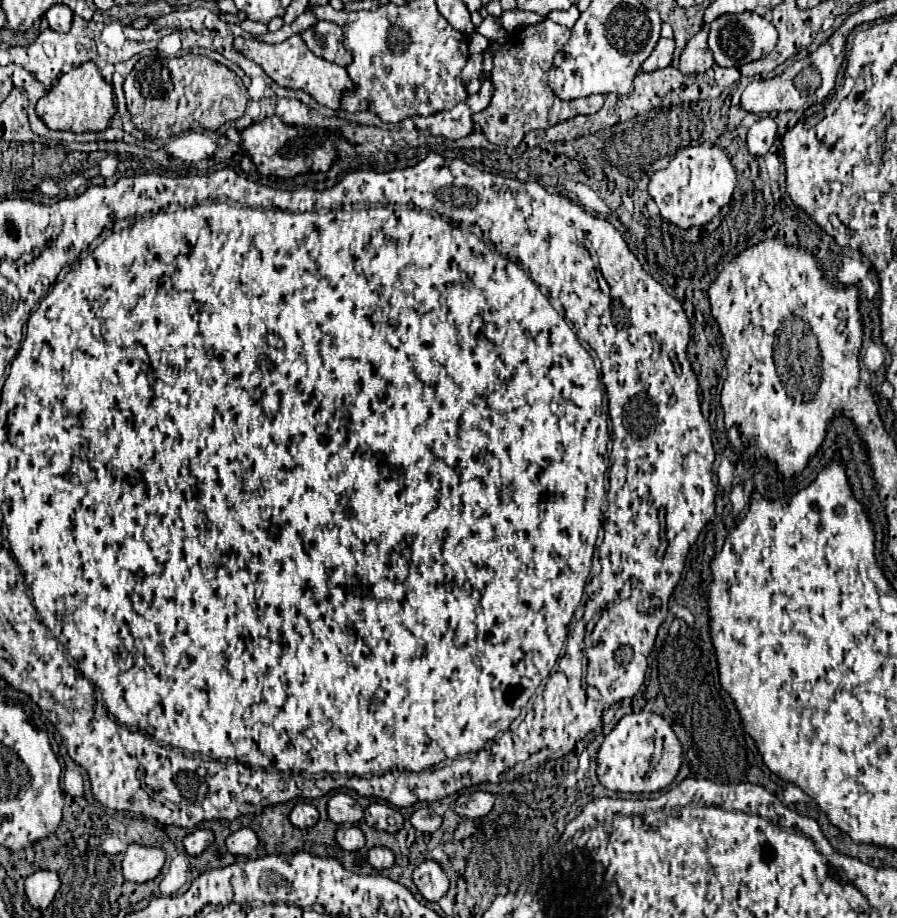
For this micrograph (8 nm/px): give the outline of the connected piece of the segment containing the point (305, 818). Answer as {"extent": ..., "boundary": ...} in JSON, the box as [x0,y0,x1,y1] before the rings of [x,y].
{"extent":[289,802,319,828],"boundary":[[[299,802],[299,804],[295,804],[295,808],[291,810],[289,820],[291,820],[291,824],[297,826],[297,828],[309,828],[309,826],[315,826],[315,824],[317,824],[319,812],[317,812],[315,806],[305,804],[305,802]]]}

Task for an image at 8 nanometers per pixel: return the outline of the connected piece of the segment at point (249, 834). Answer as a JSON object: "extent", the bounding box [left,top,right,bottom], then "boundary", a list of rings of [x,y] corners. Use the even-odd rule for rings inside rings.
{"extent":[225,828,257,856],"boundary":[[[241,828],[225,840],[225,846],[233,856],[249,856],[257,848],[257,836],[251,828]]]}

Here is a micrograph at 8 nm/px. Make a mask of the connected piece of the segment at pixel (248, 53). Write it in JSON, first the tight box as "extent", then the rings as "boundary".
{"extent":[233,34,353,110],"boundary":[[[293,34],[291,38],[287,38],[285,42],[281,44],[265,44],[265,42],[259,42],[255,38],[251,40],[245,40],[245,38],[235,38],[233,40],[233,46],[237,52],[241,52],[245,58],[253,60],[255,64],[259,64],[265,74],[269,78],[273,78],[279,86],[285,86],[285,88],[297,88],[297,90],[307,90],[319,104],[327,106],[327,108],[333,108],[337,110],[339,108],[339,98],[345,90],[353,88],[353,82],[349,80],[347,76],[347,70],[343,66],[337,66],[333,62],[327,62],[319,56],[315,56],[307,46],[305,42],[301,40],[299,34]]]}

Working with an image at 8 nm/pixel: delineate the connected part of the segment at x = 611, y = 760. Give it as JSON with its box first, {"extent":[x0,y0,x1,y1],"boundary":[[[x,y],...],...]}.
{"extent":[597,712,683,794],"boundary":[[[653,712],[627,714],[619,724],[605,736],[597,752],[597,778],[613,792],[641,794],[659,792],[667,788],[679,774],[683,762],[683,746],[677,740],[671,726]]]}

